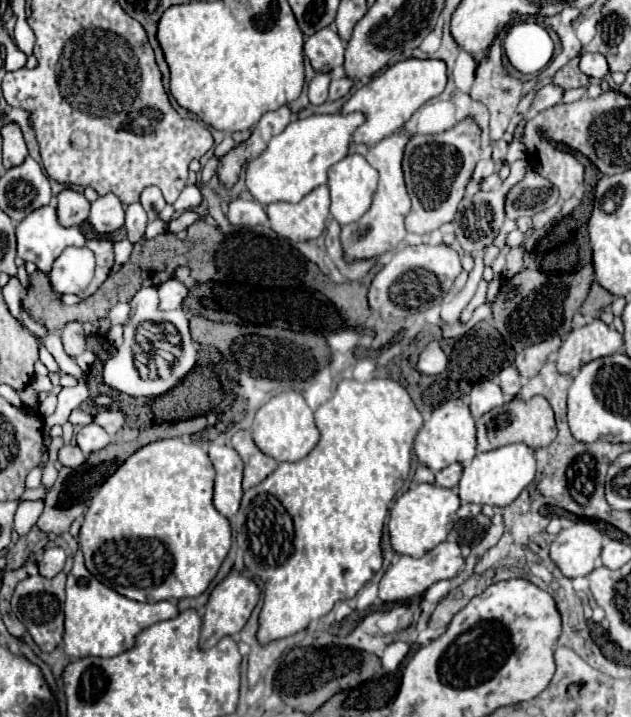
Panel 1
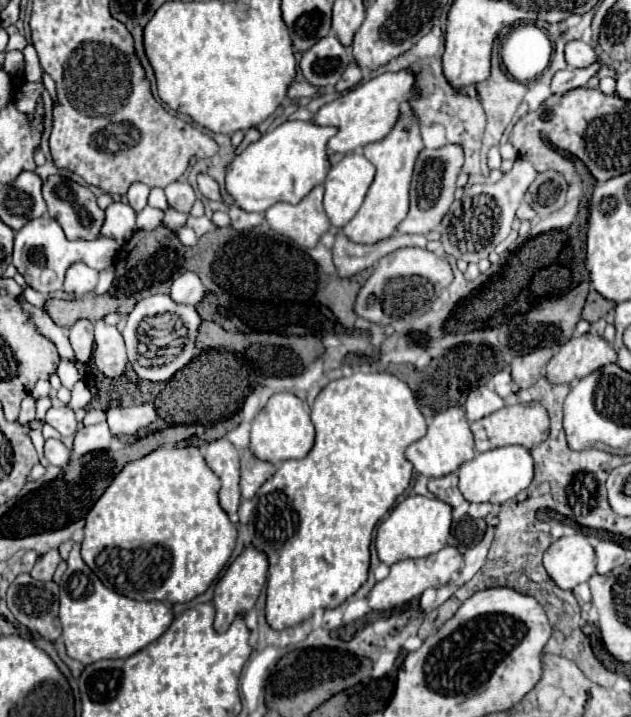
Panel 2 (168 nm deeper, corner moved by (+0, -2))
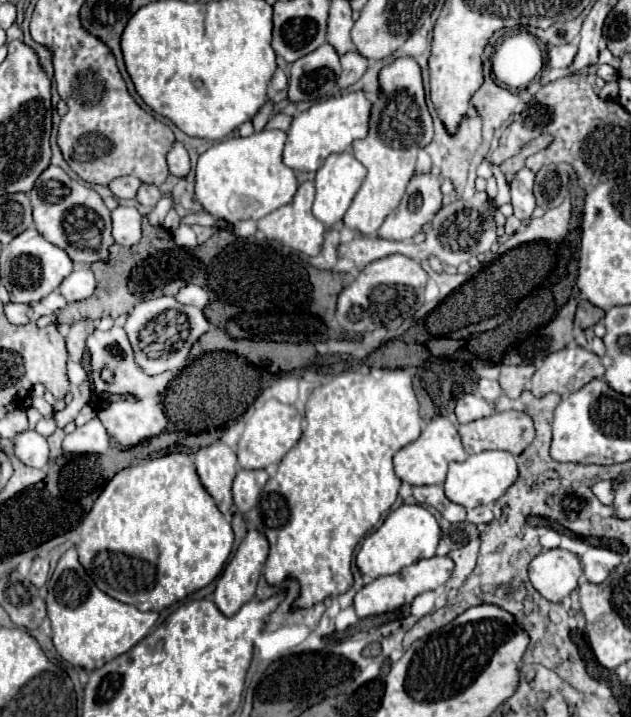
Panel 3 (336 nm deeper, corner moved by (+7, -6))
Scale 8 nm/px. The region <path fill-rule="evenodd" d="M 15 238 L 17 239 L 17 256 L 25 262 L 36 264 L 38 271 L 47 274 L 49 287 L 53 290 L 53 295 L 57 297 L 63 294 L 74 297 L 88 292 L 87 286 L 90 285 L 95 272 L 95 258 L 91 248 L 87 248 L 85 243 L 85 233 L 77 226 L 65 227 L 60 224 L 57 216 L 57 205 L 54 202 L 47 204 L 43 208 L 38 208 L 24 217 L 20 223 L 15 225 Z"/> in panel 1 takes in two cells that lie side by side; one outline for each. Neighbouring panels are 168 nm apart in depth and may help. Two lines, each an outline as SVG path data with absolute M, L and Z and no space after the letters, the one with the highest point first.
M54 202L43 208L38 208L24 217L20 223L15 225L15 238L17 239L17 256L25 262L36 264L38 271L48 275L53 261L60 256L64 249L69 246L82 247L87 242L85 233L77 226L65 227L60 224L57 216L57 205Z
M86 245L69 246L57 256L47 275L53 295L74 297L88 292L86 288L95 272L95 258L91 250Z

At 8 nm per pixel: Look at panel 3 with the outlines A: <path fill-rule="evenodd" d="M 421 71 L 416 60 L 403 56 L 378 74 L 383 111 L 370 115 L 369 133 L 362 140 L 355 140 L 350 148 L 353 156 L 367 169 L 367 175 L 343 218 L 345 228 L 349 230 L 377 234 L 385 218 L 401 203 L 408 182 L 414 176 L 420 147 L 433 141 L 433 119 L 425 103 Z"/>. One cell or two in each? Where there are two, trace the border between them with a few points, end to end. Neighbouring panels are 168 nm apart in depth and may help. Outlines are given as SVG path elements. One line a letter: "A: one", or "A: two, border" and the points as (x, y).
A: one

